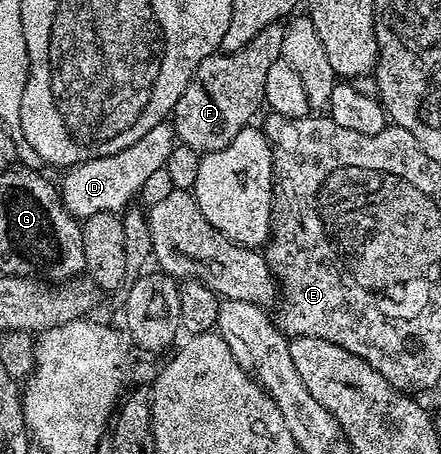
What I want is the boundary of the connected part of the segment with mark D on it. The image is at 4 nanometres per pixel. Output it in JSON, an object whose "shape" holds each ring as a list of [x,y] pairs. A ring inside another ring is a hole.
{"shape":[[[163,123],[152,127],[148,135],[136,139],[132,147],[116,151],[116,155],[104,155],[88,159],[79,165],[69,166],[60,180],[60,194],[66,210],[76,218],[85,219],[97,213],[118,213],[131,204],[130,201],[157,173],[166,168],[166,160],[176,144],[173,124]]]}

